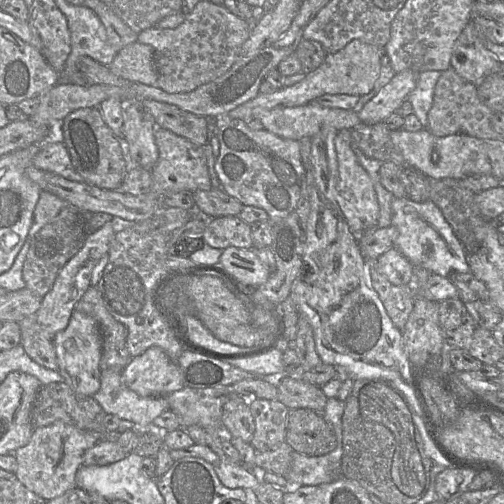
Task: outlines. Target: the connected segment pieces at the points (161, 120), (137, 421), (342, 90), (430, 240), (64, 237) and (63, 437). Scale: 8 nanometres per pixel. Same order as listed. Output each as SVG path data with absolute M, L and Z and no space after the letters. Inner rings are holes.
M143 100L142 103L153 116L156 127L167 129L198 146L204 146L208 142L210 119L164 102Z
M103 369L100 388L93 399L107 414L133 422L140 429L152 429L153 420L165 412L166 396L142 397L130 390L121 379L119 370Z
M359 39L350 41L344 48L326 55L323 63L315 70L308 72L305 78L280 90L262 94L259 93L254 99L238 106L223 117L241 119L244 122L256 120L252 118L252 112L256 108L270 110L276 107L295 107L308 104L325 94L348 94L363 96L369 93L380 75L381 59L384 48L366 43Z
M407 197L395 198L391 204L391 225L397 230L394 246L414 267L442 277L449 277L451 272L471 272L463 244L433 202L417 203Z
M67 204L51 222L38 231L23 266L26 288L42 298L51 290L60 270L84 245L87 237L86 214L92 213L84 213L76 206Z
M63 421L37 427L29 442L15 450L17 479L30 491L49 501L76 487L76 472L83 462L86 450L102 440L102 435L82 430Z

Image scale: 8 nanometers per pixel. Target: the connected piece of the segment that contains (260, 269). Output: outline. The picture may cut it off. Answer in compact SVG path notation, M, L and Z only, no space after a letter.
M227 247L222 251L218 266L230 280L254 292L270 277L269 270L252 249Z

